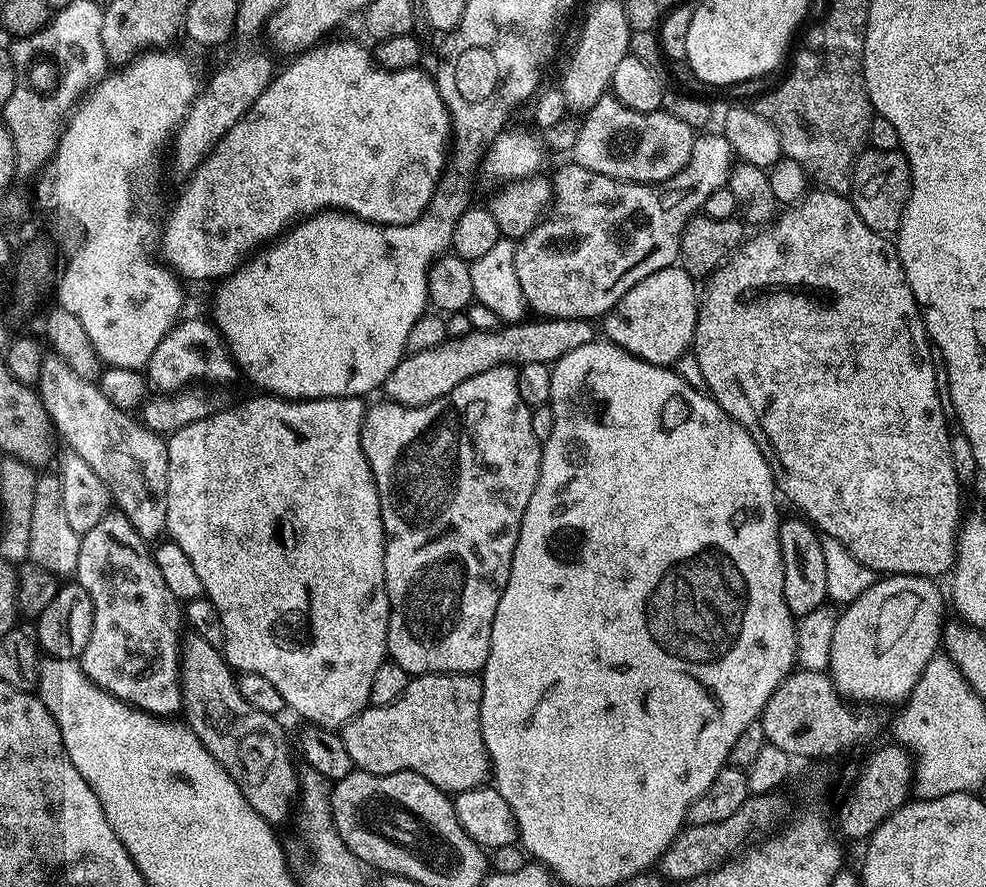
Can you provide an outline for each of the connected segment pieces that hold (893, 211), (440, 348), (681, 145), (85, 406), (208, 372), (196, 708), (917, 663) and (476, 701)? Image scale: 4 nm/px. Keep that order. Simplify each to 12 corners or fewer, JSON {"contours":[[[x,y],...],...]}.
{"contours":[[[868,146],[850,199],[870,230],[894,234],[912,189],[899,150]],[[528,318],[405,355],[382,392],[417,408],[474,374],[551,366],[598,336]],[[605,94],[570,156],[594,174],[661,184],[694,130]],[[44,357],[57,437],[142,539],[168,527],[168,445]],[[215,323],[173,324],[146,379],[176,394],[191,380],[230,383],[238,369]],[[180,641],[182,716],[269,824],[298,794],[281,721],[223,651]],[[885,575],[837,615],[841,697],[899,705],[937,655],[935,579]],[[412,676],[339,729],[359,771],[449,794],[490,776],[483,689]]]}

